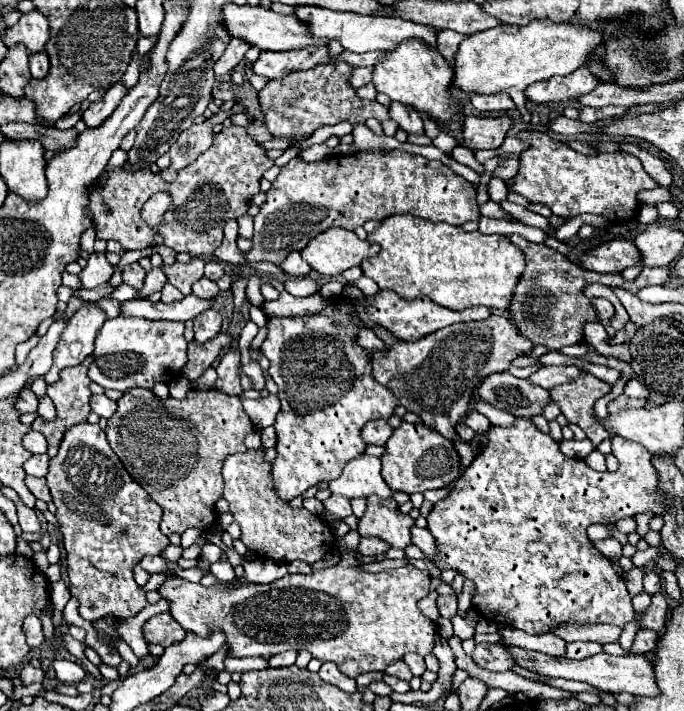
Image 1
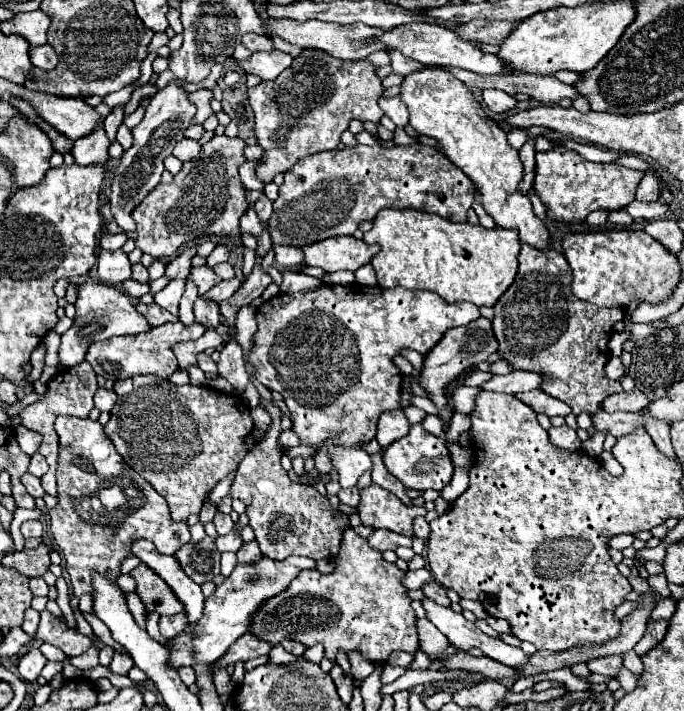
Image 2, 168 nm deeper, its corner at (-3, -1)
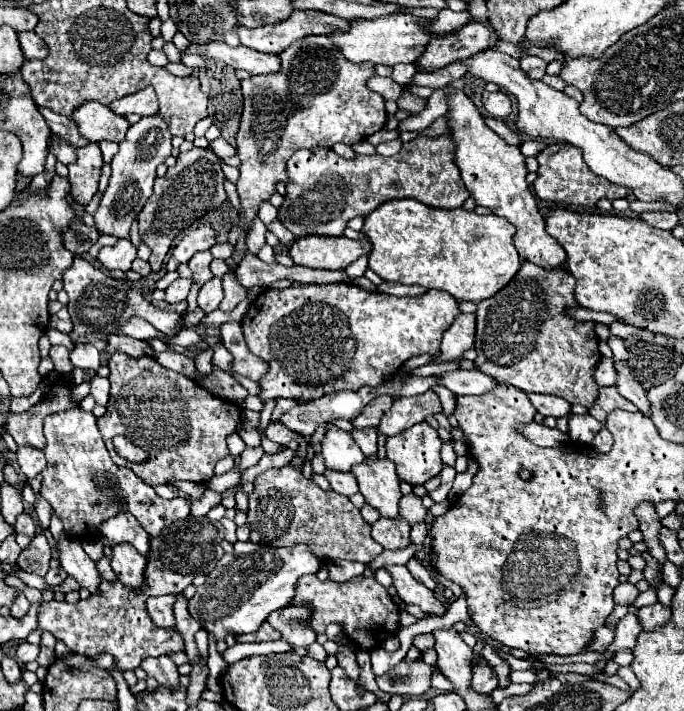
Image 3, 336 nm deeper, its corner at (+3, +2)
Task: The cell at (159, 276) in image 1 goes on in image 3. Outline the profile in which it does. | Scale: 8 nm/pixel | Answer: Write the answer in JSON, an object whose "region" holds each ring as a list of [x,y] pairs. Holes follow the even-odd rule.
{"region":[[[201,224],[199,228],[195,228],[187,236],[183,236],[183,240],[173,250],[173,258],[177,258],[181,264],[187,264],[193,254],[197,254],[201,250],[209,250],[215,244],[217,244],[215,230],[209,224]]]}

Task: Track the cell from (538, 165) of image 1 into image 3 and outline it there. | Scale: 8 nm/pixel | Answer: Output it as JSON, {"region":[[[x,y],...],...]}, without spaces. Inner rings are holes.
{"region":[[[559,142],[549,144],[543,152],[539,152],[537,162],[539,162],[539,170],[537,170],[537,180],[533,182],[533,190],[541,200],[591,210],[601,198],[615,200],[629,196],[629,190],[625,190],[625,186],[613,186],[611,182],[605,182],[605,178],[593,174],[589,166],[585,166],[585,160],[581,158],[581,150],[575,146],[559,144]]]}

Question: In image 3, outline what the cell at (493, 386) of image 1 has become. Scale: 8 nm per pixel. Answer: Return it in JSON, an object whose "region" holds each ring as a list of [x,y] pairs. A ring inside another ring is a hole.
{"region":[[[529,394],[529,398],[531,398],[533,406],[537,408],[537,412],[543,416],[561,418],[561,416],[567,416],[571,412],[571,404],[565,398],[545,396],[545,394]]]}

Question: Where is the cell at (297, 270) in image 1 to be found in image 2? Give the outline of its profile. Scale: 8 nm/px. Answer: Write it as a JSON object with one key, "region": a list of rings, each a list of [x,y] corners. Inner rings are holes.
{"region":[[[275,247],[275,265],[279,269],[301,269],[305,265],[303,251],[297,247]]]}

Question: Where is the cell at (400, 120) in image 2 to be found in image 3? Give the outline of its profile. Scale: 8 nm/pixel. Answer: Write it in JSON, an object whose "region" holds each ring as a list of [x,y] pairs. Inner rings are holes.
{"region":[[[371,76],[367,86],[369,86],[369,90],[381,94],[385,100],[393,100],[393,102],[399,100],[401,90],[403,90],[393,78],[381,78],[381,76]]]}

